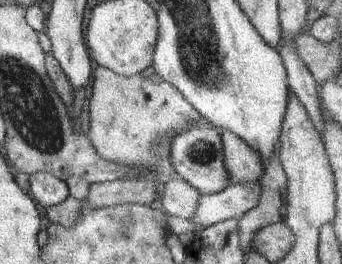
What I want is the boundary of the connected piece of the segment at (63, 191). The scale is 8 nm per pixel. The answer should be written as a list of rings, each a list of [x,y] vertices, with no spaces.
[[[34,173],[29,175],[30,194],[34,196],[38,204],[48,208],[62,204],[70,193],[67,184],[63,180],[58,180],[51,174]]]

